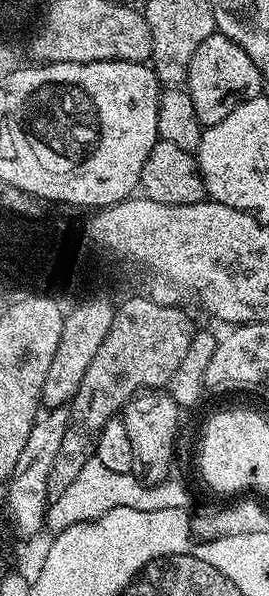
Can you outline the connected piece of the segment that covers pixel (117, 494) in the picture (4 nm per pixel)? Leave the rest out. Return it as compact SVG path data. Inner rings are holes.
M94 456L86 460L86 465L71 482L70 488L66 488L62 496L51 501L46 526L49 531L52 529L53 535L61 534L74 524L93 522L94 519L101 518L114 508L138 508L142 512L154 512L162 508L178 508L187 511L192 497L190 490L181 490L176 483L158 487L141 480L135 473L110 472L110 468L106 468L106 464L102 464L99 457Z

